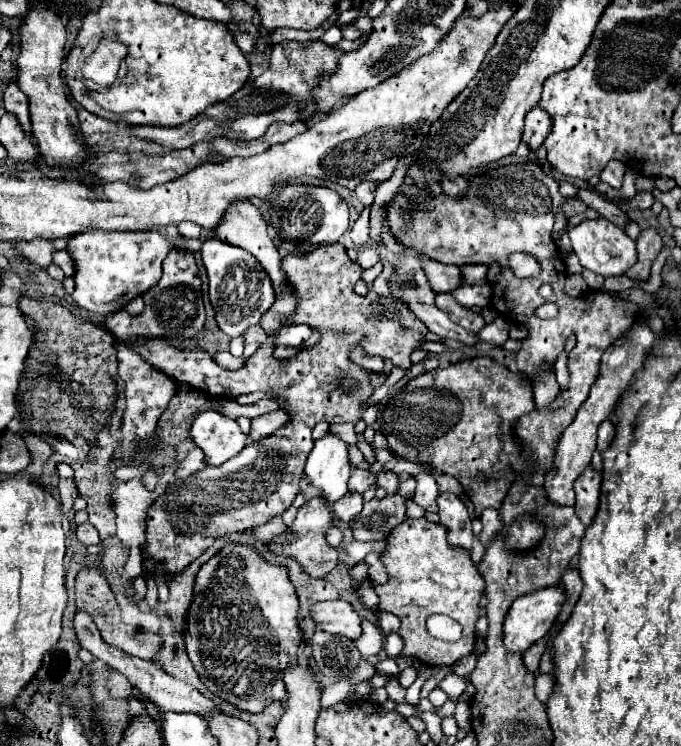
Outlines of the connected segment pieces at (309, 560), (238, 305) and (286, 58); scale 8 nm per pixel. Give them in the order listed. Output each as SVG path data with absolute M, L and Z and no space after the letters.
M312 498L310 502L306 502L302 508L298 508L298 514L292 522L292 528L282 534L282 538L272 538L268 542L268 548L272 554L284 554L284 556L292 556L308 576L312 578L326 578L326 574L338 564L338 552L326 544L324 540L324 532L328 528L332 528L332 506L324 504L324 500L320 498Z
M206 240L202 246L202 262L208 270L210 278L210 302L216 310L216 322L224 334L230 338L244 334L248 326L260 322L262 314L270 310L274 304L274 288L260 266L260 262L246 250L220 242L220 240Z
M278 42L272 46L270 68L242 86L236 94L228 100L216 102L208 106L200 116L188 120L180 126L134 126L128 128L130 136L140 140L150 140L160 146L168 146L174 150L190 148L204 138L224 136L230 140L254 140L256 136L264 134L264 130L274 122L294 122L300 118L300 112L312 112L312 94L310 90L316 88L322 70L336 70L336 58L342 56L342 50L336 50L324 42L300 44L300 42Z

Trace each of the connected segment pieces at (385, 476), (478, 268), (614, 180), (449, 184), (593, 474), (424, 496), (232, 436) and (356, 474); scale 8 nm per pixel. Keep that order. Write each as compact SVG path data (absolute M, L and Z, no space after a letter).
M378 472L378 486L382 486L382 488L386 488L390 494L394 494L396 492L396 488L398 488L398 476L394 474L394 472Z
M468 264L460 268L462 280L464 284L478 284L478 282L486 282L486 274L488 274L488 266L482 264Z
M612 160L606 165L600 174L600 180L606 182L615 189L620 189L626 170L627 167L622 162Z
M458 176L456 180L442 178L440 180L440 186L442 186L444 194L448 194L448 196L462 196L466 192L466 180L462 176Z
M592 464L574 482L574 492L576 492L574 510L584 526L588 526L594 520L600 498L600 484L602 484L602 474L596 472Z
M424 470L416 476L416 482L418 482L418 486L416 486L416 494L414 494L412 500L418 506L422 506L426 512L438 512L438 504L436 504L438 488L436 488L434 476Z
M202 412L196 416L190 434L194 444L202 448L208 466L224 464L246 446L246 434L242 434L238 422L218 412Z
M352 470L350 480L348 480L348 492L350 494L364 494L372 484L376 482L376 474L372 474L370 470Z

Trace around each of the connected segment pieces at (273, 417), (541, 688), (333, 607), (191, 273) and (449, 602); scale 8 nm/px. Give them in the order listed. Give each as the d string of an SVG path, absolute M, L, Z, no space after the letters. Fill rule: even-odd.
M274 410L274 412L268 412L264 416L258 416L258 418L252 420L248 436L252 440L270 436L276 428L280 428L280 424L284 424L284 420L288 420L288 416L284 416L284 412L280 412L280 410Z
M540 674L536 678L536 698L540 698L542 702L548 702L550 694L554 692L554 686L556 686L554 674Z
M332 600L332 602L316 602L310 608L310 616L316 624L316 628L330 632L330 634L342 634L350 640L360 638L360 616L354 612L354 608L344 600Z
M172 250L166 260L164 260L164 274L160 278L160 282L150 288L148 292L142 294L144 298L144 312L140 316L130 316L126 310L118 310L110 316L104 316L106 320L106 328L122 342L132 342L136 340L136 336L164 336L170 344L184 344L186 340L192 340L200 330L204 330L204 304L202 304L202 290L200 290L200 274L198 274L198 266L196 260L190 252L180 252L180 250Z
M406 518L388 534L380 562L388 572L388 582L372 582L372 586L380 598L378 608L400 618L398 634L404 640L400 654L414 656L426 666L452 666L460 658L468 656L474 648L474 624L480 616L478 604L484 594L484 578L470 560L470 554L460 552L458 548L448 548L444 528L440 528L440 524L432 524L426 518ZM430 614L446 614L454 618L462 626L462 638L458 642L432 638L426 630L426 618Z

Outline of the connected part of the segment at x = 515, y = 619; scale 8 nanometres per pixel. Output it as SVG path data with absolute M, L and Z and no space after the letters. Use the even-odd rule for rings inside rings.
M552 586L544 588L540 592L532 592L532 596L520 596L520 600L514 600L512 608L508 610L504 618L504 648L508 652L526 652L530 646L534 646L540 638L548 634L552 628L560 608L564 604L564 588L562 586Z

